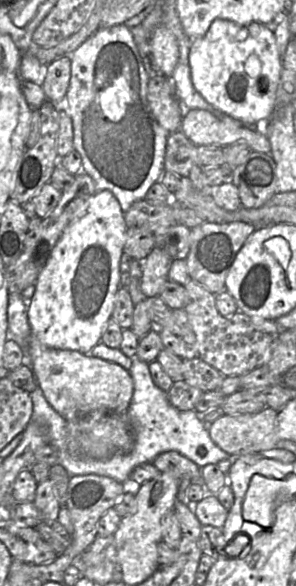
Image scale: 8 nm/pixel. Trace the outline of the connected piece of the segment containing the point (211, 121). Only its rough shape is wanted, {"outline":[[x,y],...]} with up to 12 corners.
{"outline":[[185,109],[195,145],[245,143],[271,153],[267,136],[227,114]]}

